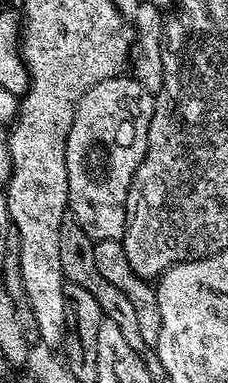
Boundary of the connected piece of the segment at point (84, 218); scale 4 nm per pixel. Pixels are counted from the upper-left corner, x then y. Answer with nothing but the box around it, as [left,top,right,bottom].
[66,76,155,242]

